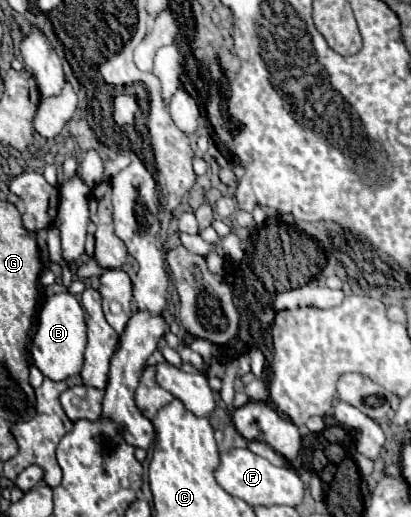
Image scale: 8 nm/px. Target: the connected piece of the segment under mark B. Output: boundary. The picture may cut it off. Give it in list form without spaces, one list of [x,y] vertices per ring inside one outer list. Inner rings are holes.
[[[56,293],[46,297],[38,313],[38,329],[30,349],[34,365],[42,371],[44,377],[52,381],[64,381],[82,371],[84,347],[86,347],[86,321],[84,309],[76,301],[76,297],[70,293]]]

